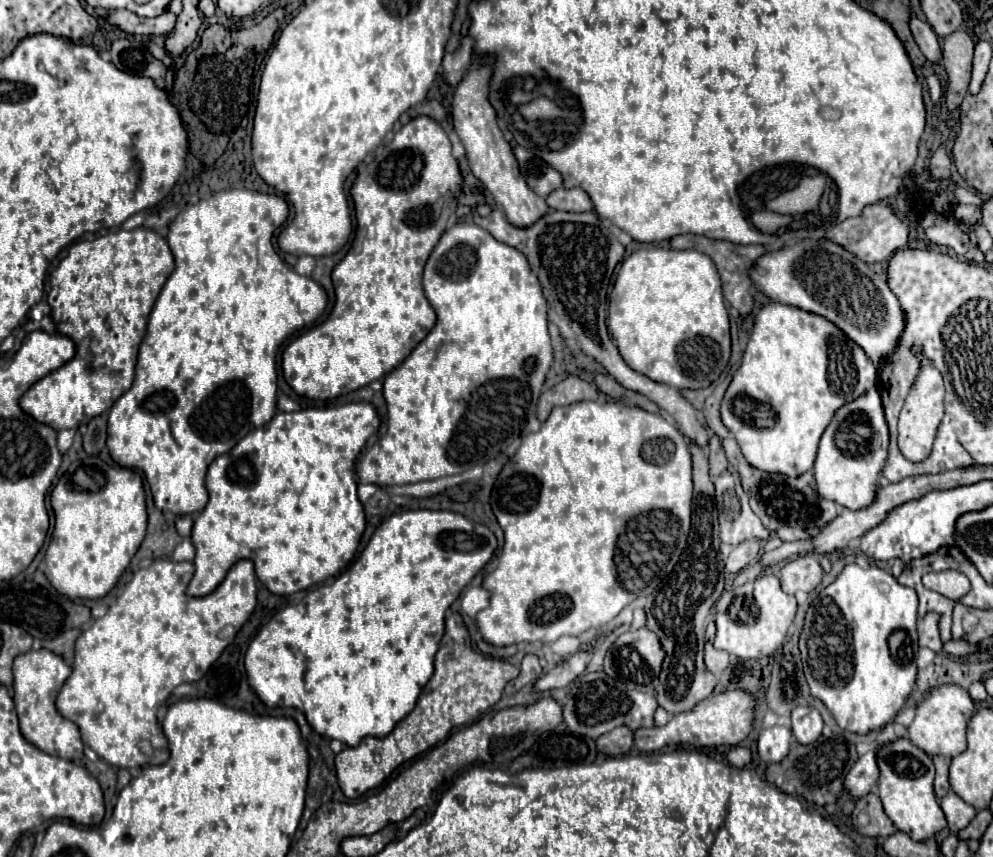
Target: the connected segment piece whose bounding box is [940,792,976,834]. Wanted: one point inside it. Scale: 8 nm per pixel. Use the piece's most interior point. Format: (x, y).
(959, 814)

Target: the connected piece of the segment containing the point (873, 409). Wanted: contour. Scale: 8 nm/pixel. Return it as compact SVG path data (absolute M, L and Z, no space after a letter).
M870 388L864 396L844 404L824 430L814 462L816 490L826 500L832 500L844 508L866 508L868 504L872 504L872 496L876 496L878 478L886 460L888 424L884 420L884 408L878 390Z

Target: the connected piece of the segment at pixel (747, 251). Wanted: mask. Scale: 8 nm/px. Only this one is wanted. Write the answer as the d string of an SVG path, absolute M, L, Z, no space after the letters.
M684 234L684 236L674 236L670 240L672 248L676 250L686 250L686 248L694 248L700 250L704 254L708 254L714 264L718 266L718 272L722 276L722 290L724 290L724 298L740 312L740 316L748 316L754 308L754 300L750 294L752 288L752 280L748 276L748 268L752 268L752 260L758 260L764 252L770 252L770 248L766 246L736 246L730 242L718 242L718 240L708 240L706 236L696 236L696 234Z

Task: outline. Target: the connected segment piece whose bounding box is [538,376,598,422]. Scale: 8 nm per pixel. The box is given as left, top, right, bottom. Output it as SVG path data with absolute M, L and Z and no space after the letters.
M568 376L554 388L546 390L540 396L538 402L538 420L544 422L550 416L550 410L554 406L570 406L574 402L582 400L598 400L598 390L594 384L578 378L578 376Z

